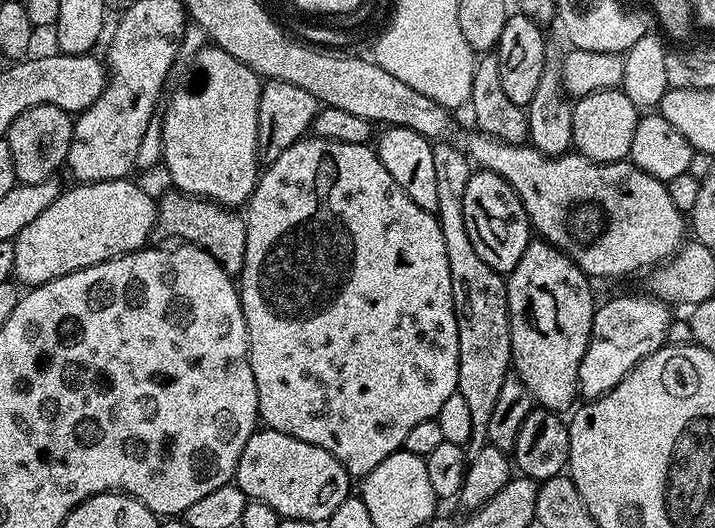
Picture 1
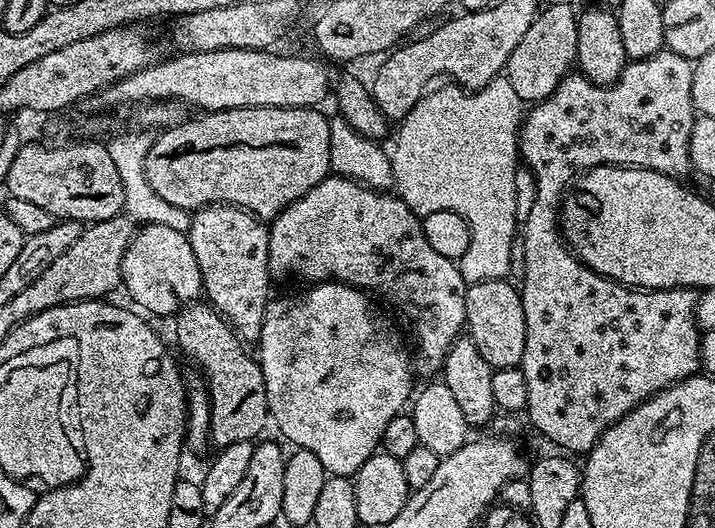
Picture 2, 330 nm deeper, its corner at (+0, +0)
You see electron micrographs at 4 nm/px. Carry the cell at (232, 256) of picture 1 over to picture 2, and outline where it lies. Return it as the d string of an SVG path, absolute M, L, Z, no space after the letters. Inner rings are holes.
M193 302L188 305L187 308L181 309L176 313L174 317L174 323L176 323L176 340L180 343L180 348L193 360L194 363L200 367L199 375L202 377L207 390L208 390L208 401L210 402L210 430L208 431L211 443L215 445L217 449L225 448L226 446L234 446L234 442L246 442L247 440L255 441L256 435L263 430L264 427L269 427L270 417L268 414L268 399L266 398L266 378L262 374L260 369L259 359L255 355L248 356L245 341L241 340L236 332L228 325L223 316L207 302Z

